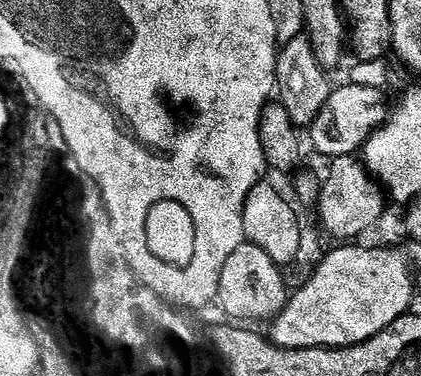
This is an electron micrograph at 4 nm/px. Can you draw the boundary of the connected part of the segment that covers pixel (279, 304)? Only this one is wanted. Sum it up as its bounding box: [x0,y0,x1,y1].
[216,243,291,322]

